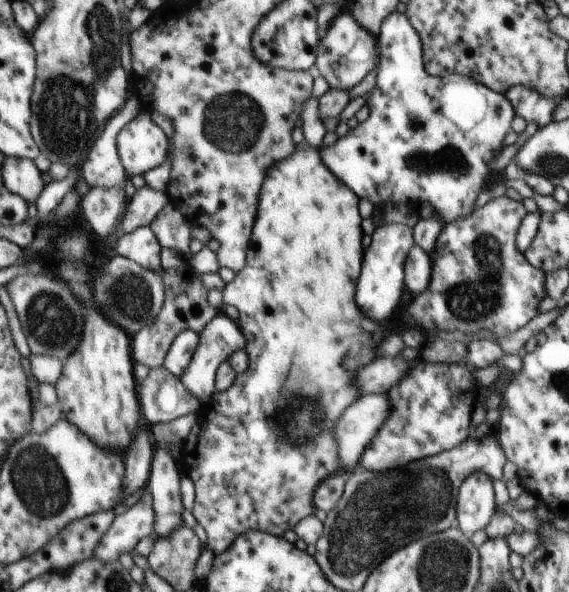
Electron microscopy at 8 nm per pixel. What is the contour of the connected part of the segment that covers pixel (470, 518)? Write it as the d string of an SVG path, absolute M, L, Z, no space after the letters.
M472 472L470 476L464 479L459 486L457 494L456 518L458 519L458 528L464 532L464 536L470 539L474 532L485 529L497 509L494 503L493 479L486 476L484 472Z

